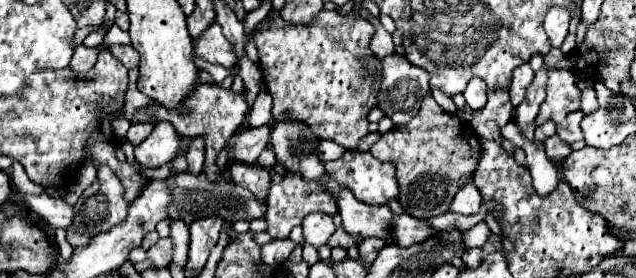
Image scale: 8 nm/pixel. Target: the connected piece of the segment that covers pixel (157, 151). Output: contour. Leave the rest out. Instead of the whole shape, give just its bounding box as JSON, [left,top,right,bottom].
[136,122,180,168]

